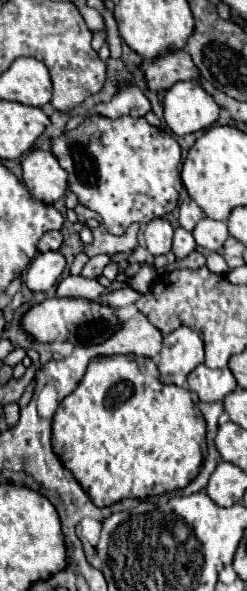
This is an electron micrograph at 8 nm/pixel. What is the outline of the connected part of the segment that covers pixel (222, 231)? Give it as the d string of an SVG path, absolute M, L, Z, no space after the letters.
M202 218L198 222L198 226L192 230L192 234L196 238L196 244L204 250L210 250L210 252L220 250L224 246L226 238L230 236L228 224L212 220L212 218Z

